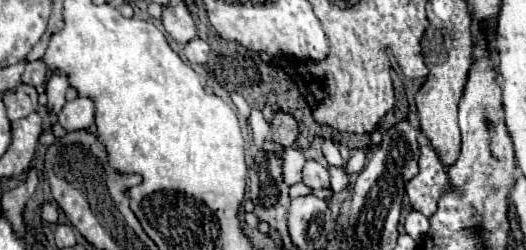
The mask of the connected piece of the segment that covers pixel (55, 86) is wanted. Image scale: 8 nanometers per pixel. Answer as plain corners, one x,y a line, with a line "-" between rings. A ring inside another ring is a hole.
50,76
50,80
46,82
46,96
48,96
48,110
52,114
58,114
64,106
64,94
66,94
66,88
68,88
68,80
66,76

